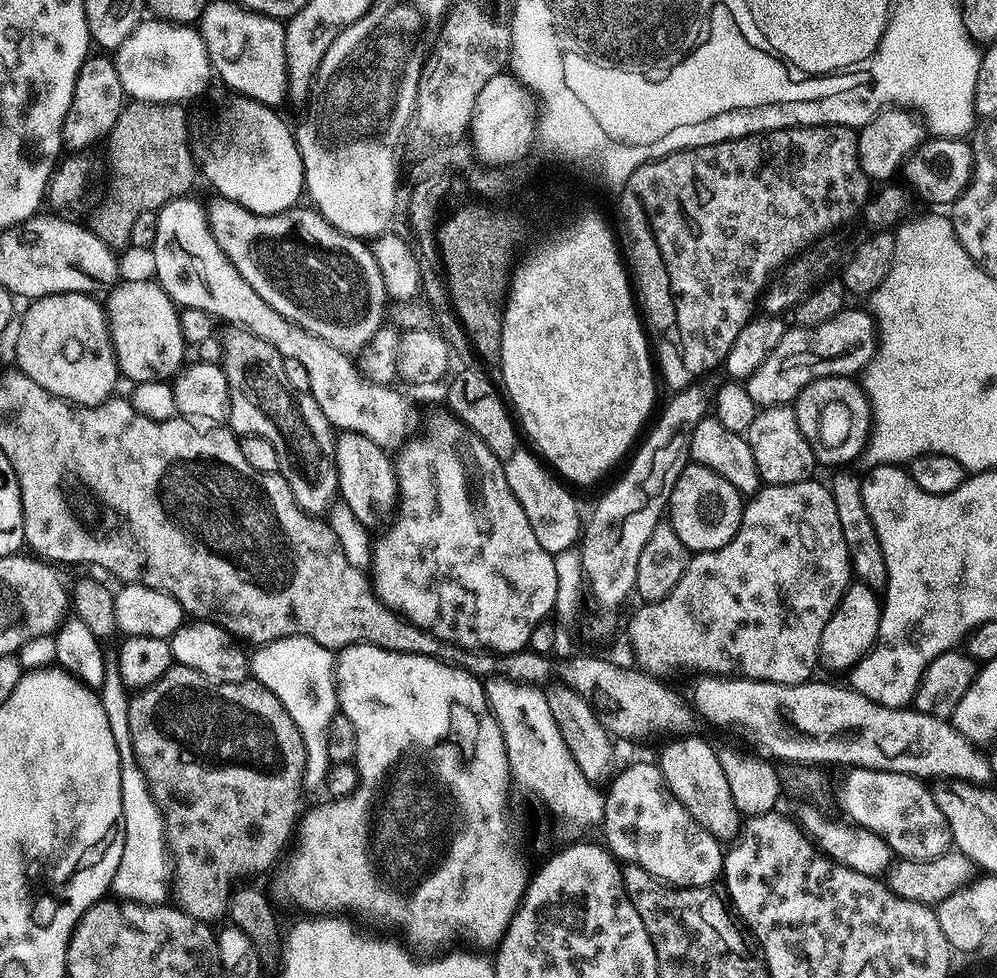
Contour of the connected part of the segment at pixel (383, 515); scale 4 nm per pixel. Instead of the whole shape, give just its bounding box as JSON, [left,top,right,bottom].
[335,431,398,529]

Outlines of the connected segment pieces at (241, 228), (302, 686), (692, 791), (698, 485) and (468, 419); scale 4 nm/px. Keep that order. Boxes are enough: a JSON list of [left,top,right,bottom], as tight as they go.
[[206,196,330,314],[250,636,339,789],[658,734,742,842],[666,462,745,553],[446,368,522,462]]

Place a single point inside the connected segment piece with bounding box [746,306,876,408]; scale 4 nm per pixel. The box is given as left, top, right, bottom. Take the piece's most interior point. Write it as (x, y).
(843, 345)

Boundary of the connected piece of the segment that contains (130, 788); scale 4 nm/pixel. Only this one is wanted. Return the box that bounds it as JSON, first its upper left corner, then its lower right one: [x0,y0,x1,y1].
[98,658,170,904]

